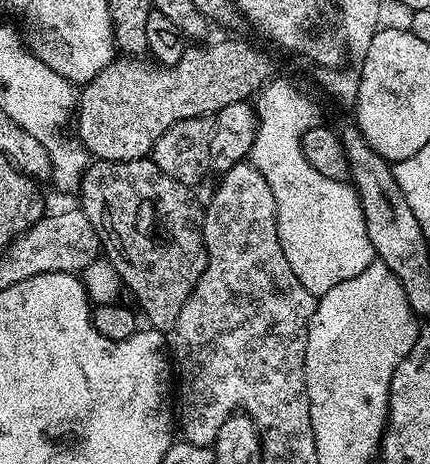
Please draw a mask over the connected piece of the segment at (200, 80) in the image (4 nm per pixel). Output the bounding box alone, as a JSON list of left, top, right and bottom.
[73,42,273,162]

